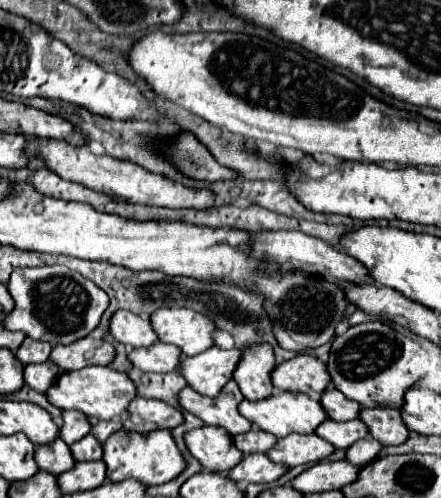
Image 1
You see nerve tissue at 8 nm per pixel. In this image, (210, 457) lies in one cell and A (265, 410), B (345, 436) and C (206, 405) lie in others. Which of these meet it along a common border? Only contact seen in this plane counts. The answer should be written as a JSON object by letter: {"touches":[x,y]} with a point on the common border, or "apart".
{"A":"apart","B":"apart","C":{"touches":[221,428]}}

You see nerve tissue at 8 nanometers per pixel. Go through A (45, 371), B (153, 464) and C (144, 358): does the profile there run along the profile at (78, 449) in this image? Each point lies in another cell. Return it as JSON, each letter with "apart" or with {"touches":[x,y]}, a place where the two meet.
{"A":"apart","B":{"touches":[102,451]},"C":"apart"}

